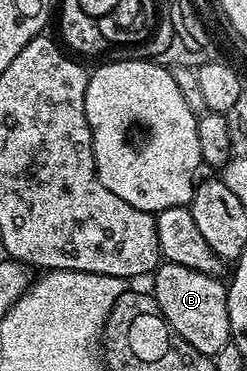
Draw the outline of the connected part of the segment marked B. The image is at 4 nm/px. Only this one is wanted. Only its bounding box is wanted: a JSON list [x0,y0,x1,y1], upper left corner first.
[154,261,231,354]

